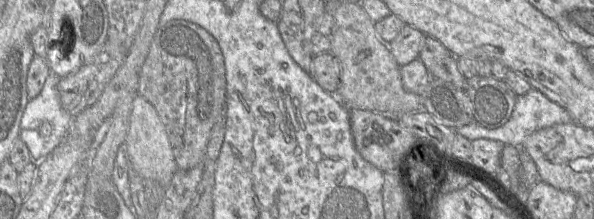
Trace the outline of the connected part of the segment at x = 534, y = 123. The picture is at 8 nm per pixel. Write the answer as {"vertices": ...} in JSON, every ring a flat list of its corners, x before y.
{"vertices":[[532,88,526,94,517,97,511,117,501,127,488,129,476,122,472,122,454,130,470,141,475,139,491,139,499,141,504,145,510,144,521,147,525,139,533,132,556,124,571,122,573,122,572,117,566,109,551,101,541,91]]}

